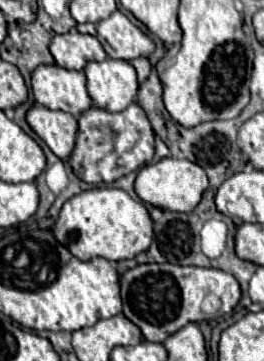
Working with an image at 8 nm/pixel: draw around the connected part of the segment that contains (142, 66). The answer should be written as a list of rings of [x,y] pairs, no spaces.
[[[138,57],[138,59],[132,59],[130,65],[136,69],[138,73],[138,83],[144,83],[148,73],[150,73],[150,65],[148,65],[148,59],[146,57]]]

